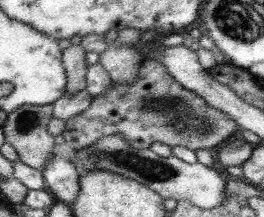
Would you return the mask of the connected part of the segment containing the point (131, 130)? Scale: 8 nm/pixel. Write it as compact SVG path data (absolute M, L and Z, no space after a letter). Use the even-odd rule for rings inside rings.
M145 58L137 79L127 85L114 83L107 93L92 97L91 105L66 121L62 136L77 151L100 137L119 134L138 149L147 149L155 141L169 147L186 147L197 151L211 149L225 138L240 131L238 123L228 114L215 111L200 95L185 89L169 75L163 62Z

